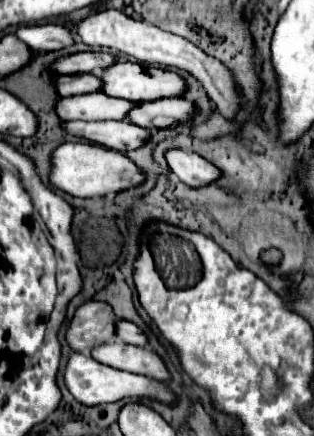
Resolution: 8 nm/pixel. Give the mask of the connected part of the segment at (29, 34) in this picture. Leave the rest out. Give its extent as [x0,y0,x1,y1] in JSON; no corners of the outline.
[16,23,78,51]

